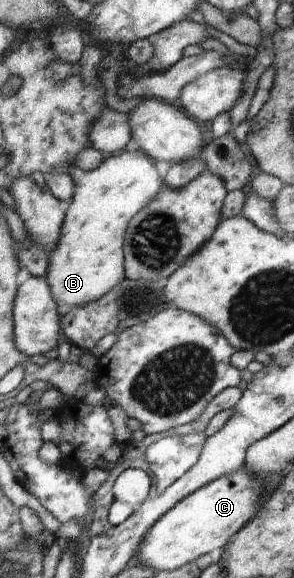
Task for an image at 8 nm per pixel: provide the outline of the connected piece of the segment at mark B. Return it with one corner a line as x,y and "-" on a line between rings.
139,149
134,153
123,150
118,156
106,158
92,170
84,171
73,166
67,174
74,183
73,195
66,203
54,248
47,255
47,271
40,275
48,285
52,300
61,311
99,299
115,289
124,278
122,241
128,221
148,205
163,184
152,159

